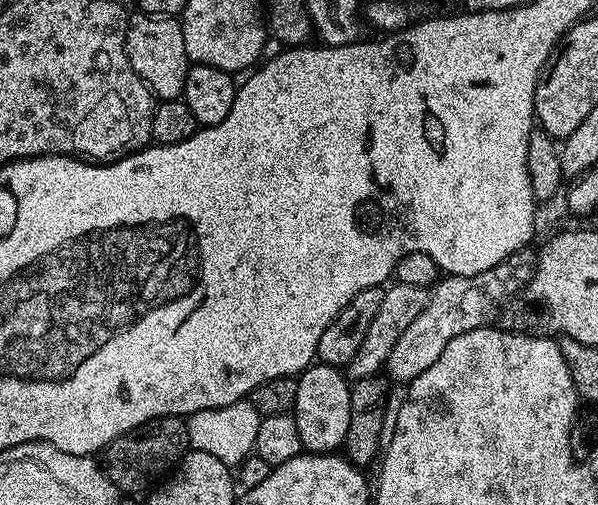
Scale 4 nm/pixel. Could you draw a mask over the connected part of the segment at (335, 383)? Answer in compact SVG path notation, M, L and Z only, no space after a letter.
M313 362L300 373L292 412L302 438L302 449L308 454L332 454L343 449L346 430L350 430L350 394L352 384L335 364Z

